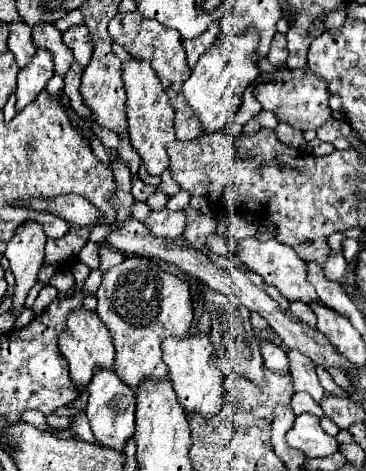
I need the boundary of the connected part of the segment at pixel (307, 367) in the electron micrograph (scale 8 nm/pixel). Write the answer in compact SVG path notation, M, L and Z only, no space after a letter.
M290 351L288 359L290 359L290 377L292 377L294 391L306 391L312 395L312 399L316 403L322 403L322 399L326 397L326 391L322 389L318 377L316 377L312 361L296 351Z

